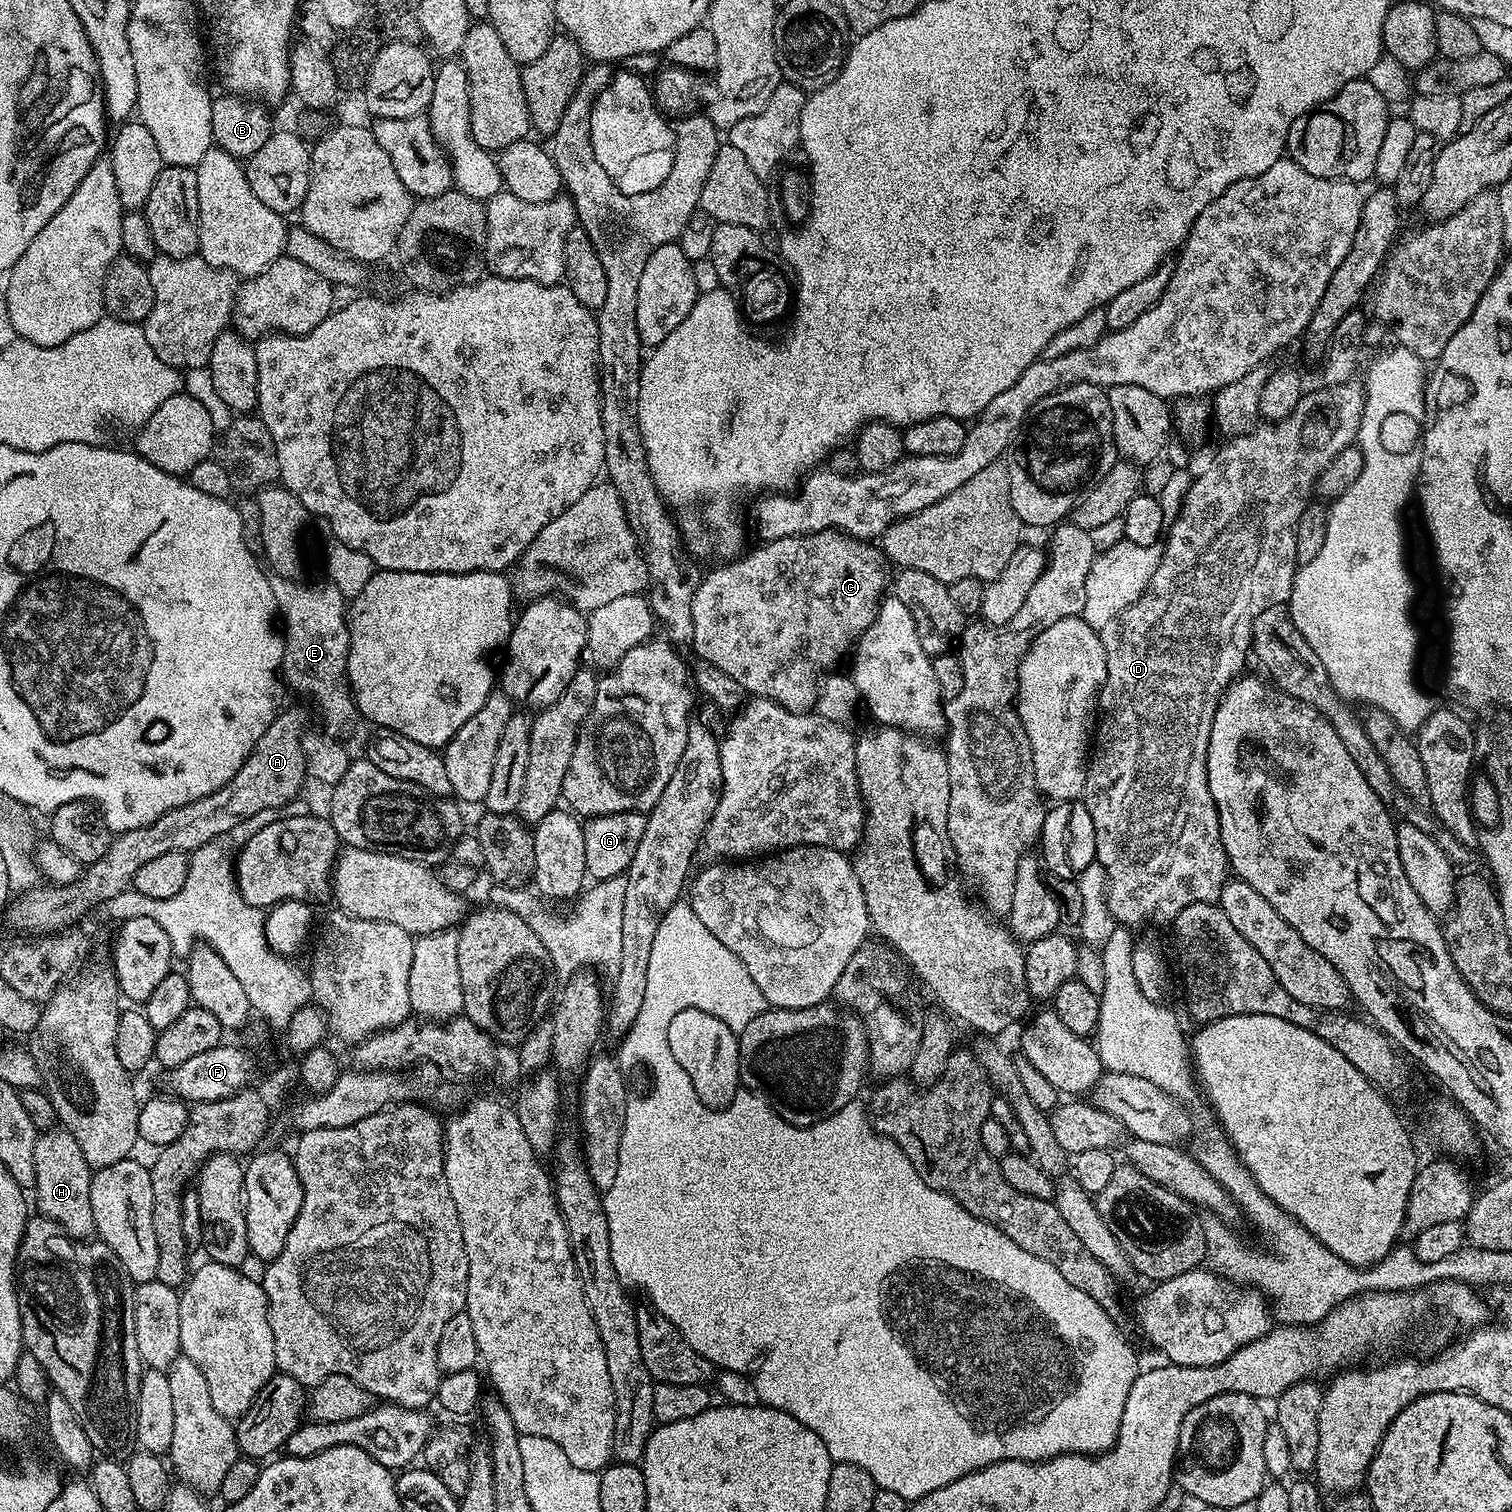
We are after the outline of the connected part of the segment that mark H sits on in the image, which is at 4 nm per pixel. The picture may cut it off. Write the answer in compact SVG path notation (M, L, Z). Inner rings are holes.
M53 1126L37 1135L34 1146L35 1211L41 1216L58 1222L58 1226L62 1226L64 1233L72 1237L73 1240L86 1240L96 1236L94 1209L90 1206L90 1182L93 1171L94 1169L86 1162L86 1157L82 1155L78 1142L74 1142L74 1138L65 1128Z

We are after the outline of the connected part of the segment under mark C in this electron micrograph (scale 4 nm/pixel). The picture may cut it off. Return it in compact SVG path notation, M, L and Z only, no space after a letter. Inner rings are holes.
M835 530L830 532L808 532L804 536L778 538L777 540L761 543L759 546L761 548L756 548L753 552L746 553L747 551L745 551L733 562L721 563L724 565L721 568L714 569L713 572L708 570L703 573L703 580L698 586L693 600L694 652L699 659L714 662L714 666L718 666L718 670L723 670L725 674L730 674L730 678L734 678L734 682L742 682L745 693L762 700L778 702L789 708L791 712L803 712L815 705L816 694L820 691L820 681L824 679L826 674L835 669L832 667L844 655L847 657L855 649L856 644L860 641L860 635L867 630L870 622L874 622L876 612L880 609L880 602L890 588L890 572L888 576L890 564L883 551L875 543L859 540L853 536L847 536L844 532Z

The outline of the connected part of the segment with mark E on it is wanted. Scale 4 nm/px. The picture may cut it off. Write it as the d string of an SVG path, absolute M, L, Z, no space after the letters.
M279 574L271 577L274 602L282 621L284 637L282 676L291 691L293 688L316 703L328 735L339 737L344 723L357 715L352 686L348 683L350 634L346 601L338 586L331 582L303 584L302 581Z

